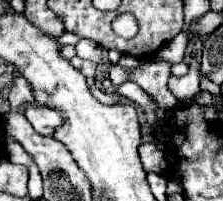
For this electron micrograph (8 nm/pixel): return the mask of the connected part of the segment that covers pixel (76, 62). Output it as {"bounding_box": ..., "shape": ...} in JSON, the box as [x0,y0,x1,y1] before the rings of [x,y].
{"bounding_box":[70,56,96,76],"shape":[[[74,56],[74,58],[70,60],[70,64],[72,64],[76,70],[80,70],[84,76],[94,76],[94,72],[96,72],[96,64],[94,64],[94,62],[82,60],[82,58],[78,58],[78,56]]]}

